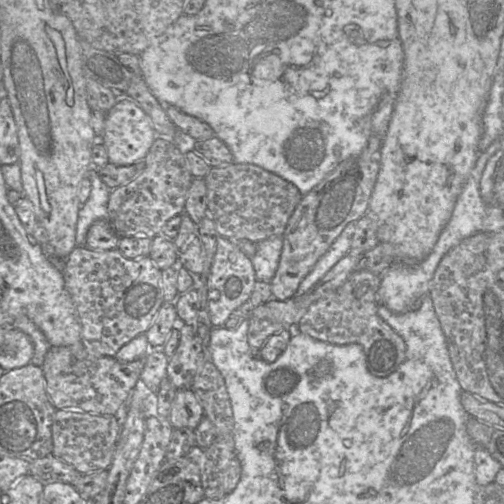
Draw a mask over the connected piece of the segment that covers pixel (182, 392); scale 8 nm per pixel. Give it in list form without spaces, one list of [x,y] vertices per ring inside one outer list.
[[[190,388],[177,389],[168,416],[173,428],[195,429],[204,417],[204,410]]]

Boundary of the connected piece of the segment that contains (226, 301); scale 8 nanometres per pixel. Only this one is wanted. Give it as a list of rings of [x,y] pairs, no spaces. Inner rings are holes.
[[[219,236],[212,266],[206,277],[208,312],[214,327],[223,327],[234,310],[249,301],[256,283],[255,271],[250,260],[235,242]]]

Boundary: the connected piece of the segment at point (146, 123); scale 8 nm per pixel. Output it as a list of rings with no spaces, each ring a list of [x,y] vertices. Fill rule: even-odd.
[[[125,95],[120,97],[106,113],[104,132],[98,141],[105,146],[110,163],[126,166],[143,160],[156,137],[150,117],[137,103]]]

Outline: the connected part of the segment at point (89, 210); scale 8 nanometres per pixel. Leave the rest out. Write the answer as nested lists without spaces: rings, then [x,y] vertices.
[[[97,168],[89,172],[91,192],[87,201],[81,205],[76,228],[76,245],[84,246],[90,226],[97,220],[107,219],[108,201],[111,190],[101,180]]]

